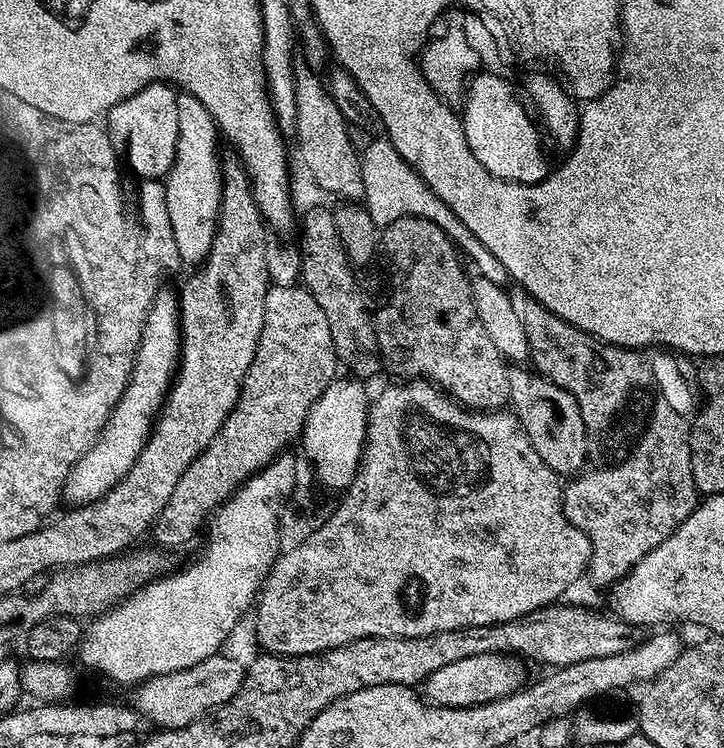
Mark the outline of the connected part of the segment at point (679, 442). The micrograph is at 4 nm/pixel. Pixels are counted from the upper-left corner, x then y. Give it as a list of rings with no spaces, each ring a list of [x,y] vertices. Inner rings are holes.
[[[516,290],[516,292],[513,291],[511,293],[511,297],[514,310],[518,313],[520,321],[522,321],[522,330],[526,330],[526,342],[528,343],[528,355],[531,367],[545,379],[556,383],[558,386],[566,389],[566,391],[569,391],[570,394],[576,396],[578,406],[581,407],[582,420],[585,423],[585,434],[588,436],[588,465],[581,468],[576,475],[573,475],[563,485],[564,502],[568,513],[568,520],[574,526],[578,526],[578,530],[582,530],[582,534],[586,534],[586,538],[592,547],[592,557],[586,569],[587,575],[589,577],[592,575],[592,580],[596,584],[611,586],[628,575],[629,570],[638,561],[646,558],[646,554],[650,554],[650,550],[654,550],[654,546],[658,546],[674,530],[678,530],[678,526],[682,526],[682,522],[686,522],[686,518],[695,510],[698,503],[698,493],[696,491],[696,483],[694,482],[694,474],[692,473],[690,446],[688,445],[688,438],[692,435],[694,417],[698,411],[697,365],[689,357],[677,354],[672,350],[665,350],[663,348],[620,348],[616,344],[605,344],[597,336],[586,334],[578,326],[574,326],[570,322],[558,318],[558,314],[546,310],[546,306],[542,306],[529,292]]]

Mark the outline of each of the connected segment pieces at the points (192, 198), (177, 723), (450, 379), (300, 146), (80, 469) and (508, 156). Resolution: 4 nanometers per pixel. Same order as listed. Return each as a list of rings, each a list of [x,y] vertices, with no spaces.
[[[180,92],[176,97],[178,102],[178,146],[172,168],[163,181],[166,194],[166,214],[170,214],[170,226],[174,230],[174,242],[178,246],[178,254],[185,265],[199,265],[208,257],[210,246],[216,237],[216,223],[222,202],[222,178],[220,177],[221,159],[216,158],[216,140],[218,129],[216,119],[189,92]]]
[[[217,654],[198,662],[198,666],[190,666],[186,670],[178,670],[170,674],[162,674],[144,681],[135,689],[134,707],[145,721],[153,720],[160,730],[185,728],[196,720],[215,712],[230,698],[238,694],[244,681],[245,665],[239,664],[232,656]]]
[[[407,215],[406,218],[398,218],[397,221],[386,225],[380,233],[379,251],[382,253],[382,260],[388,263],[388,297],[380,309],[375,309],[374,323],[376,325],[376,337],[378,338],[378,350],[380,359],[393,372],[396,378],[423,378],[436,385],[437,388],[448,393],[457,404],[473,410],[500,410],[509,403],[510,382],[507,381],[509,365],[501,356],[498,346],[490,342],[490,334],[482,327],[482,321],[478,319],[478,310],[474,310],[474,298],[472,297],[472,284],[469,277],[464,277],[464,264],[461,253],[450,237],[443,232],[441,226],[426,220],[422,217]]]
[[[294,63],[294,102],[296,103],[296,148],[300,151],[300,160],[312,180],[324,192],[340,196],[344,202],[360,202],[364,199],[361,153],[350,146],[347,128],[341,110],[335,105],[334,98],[321,80],[321,77],[306,63]]]
[[[161,290],[152,299],[144,329],[140,334],[140,345],[136,347],[136,360],[128,375],[128,384],[122,390],[112,413],[108,415],[104,428],[96,440],[78,458],[78,462],[64,479],[62,493],[65,501],[72,506],[89,504],[101,500],[110,489],[134,466],[138,454],[144,449],[148,435],[152,432],[154,418],[160,415],[164,398],[174,379],[180,359],[180,305],[175,291]]]
[[[485,70],[477,73],[469,81],[462,104],[463,132],[478,162],[495,177],[533,184],[548,173],[546,156],[535,124],[511,92],[511,86],[502,77]]]

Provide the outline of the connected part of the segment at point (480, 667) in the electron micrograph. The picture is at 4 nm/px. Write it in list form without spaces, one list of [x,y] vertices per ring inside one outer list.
[[[474,654],[474,658],[462,658],[462,662],[434,670],[434,674],[424,681],[422,692],[429,704],[447,708],[475,708],[477,704],[491,704],[493,700],[501,700],[503,696],[520,691],[525,683],[523,663],[525,661],[515,654]]]

